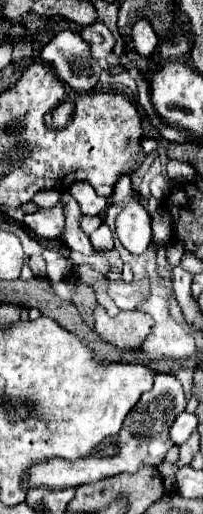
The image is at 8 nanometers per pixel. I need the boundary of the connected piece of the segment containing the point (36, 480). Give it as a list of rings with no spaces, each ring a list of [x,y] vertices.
[[[157,374],[153,388],[147,394],[141,394],[137,406],[127,414],[123,428],[119,434],[105,438],[91,454],[91,458],[77,460],[77,462],[65,462],[61,458],[51,458],[39,466],[33,466],[27,476],[29,488],[35,486],[49,486],[53,490],[81,486],[87,482],[97,482],[107,476],[115,476],[121,472],[137,472],[141,466],[159,466],[165,460],[165,454],[173,448],[173,442],[169,438],[169,426],[177,414],[185,410],[187,398],[183,392],[181,382],[175,378],[175,374]]]

